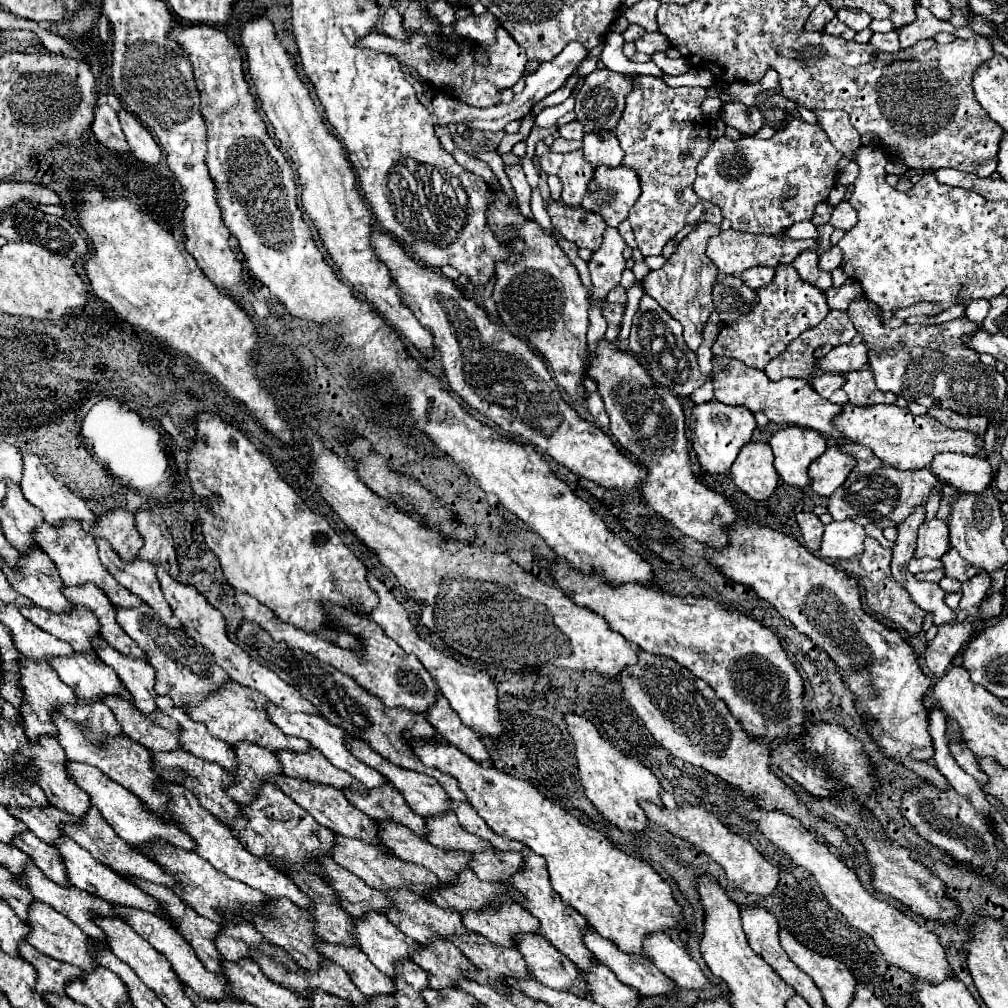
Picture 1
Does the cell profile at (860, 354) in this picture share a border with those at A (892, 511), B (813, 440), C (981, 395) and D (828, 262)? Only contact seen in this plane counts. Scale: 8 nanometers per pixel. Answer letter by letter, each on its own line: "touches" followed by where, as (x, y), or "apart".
A: apart
B: apart
C: touches (867, 352)
D: apart

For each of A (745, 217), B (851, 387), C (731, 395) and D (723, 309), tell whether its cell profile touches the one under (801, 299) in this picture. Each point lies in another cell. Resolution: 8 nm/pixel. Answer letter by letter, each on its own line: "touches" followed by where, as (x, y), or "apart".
A: apart
B: apart
C: touches (739, 360)
D: touches (745, 313)

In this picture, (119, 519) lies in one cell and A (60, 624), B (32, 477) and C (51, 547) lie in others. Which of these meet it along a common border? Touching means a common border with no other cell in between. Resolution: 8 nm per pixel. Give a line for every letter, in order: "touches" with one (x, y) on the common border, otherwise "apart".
A: apart
B: touches (90, 522)
C: touches (85, 531)

